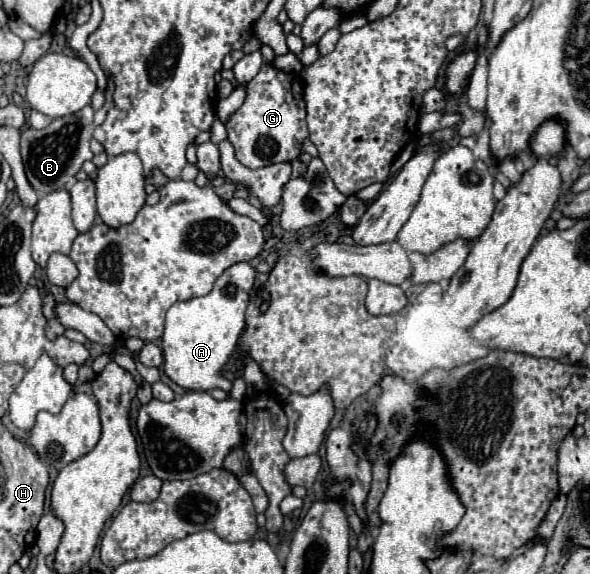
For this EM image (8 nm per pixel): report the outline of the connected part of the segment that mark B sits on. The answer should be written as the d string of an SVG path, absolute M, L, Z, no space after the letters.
M88 105L82 111L74 115L66 115L60 119L54 119L46 129L32 129L28 127L20 135L20 145L22 145L22 159L26 167L26 177L30 179L30 185L40 193L52 193L62 187L66 187L66 181L74 177L82 163L92 159L94 153L90 151L90 141L92 141L92 131L96 129L94 125L94 109Z

